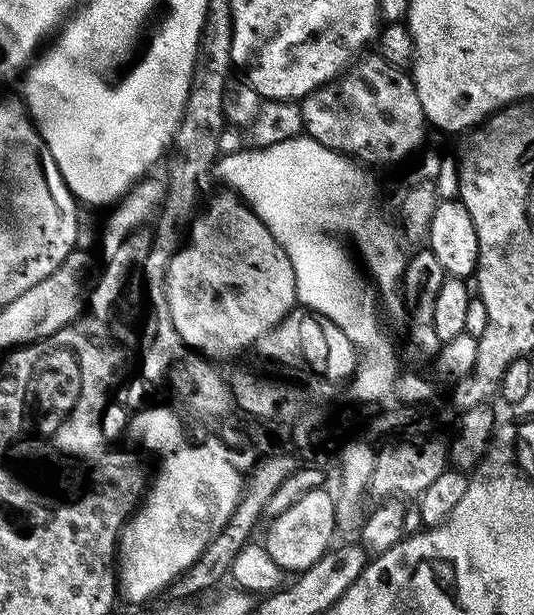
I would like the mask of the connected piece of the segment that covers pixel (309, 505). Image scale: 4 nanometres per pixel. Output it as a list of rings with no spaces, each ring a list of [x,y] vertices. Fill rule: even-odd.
[[[322,489],[307,493],[303,501],[295,501],[291,509],[287,509],[282,515],[276,516],[273,523],[265,531],[263,538],[264,547],[285,573],[300,573],[305,571],[315,561],[319,561],[330,550],[334,542],[336,528],[336,509],[334,507],[334,496],[328,490]]]

